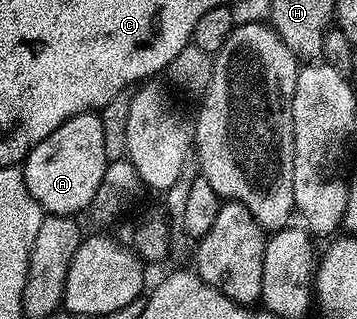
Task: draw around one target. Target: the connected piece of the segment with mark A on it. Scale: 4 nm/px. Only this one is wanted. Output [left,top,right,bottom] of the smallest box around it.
[21,112,105,217]

